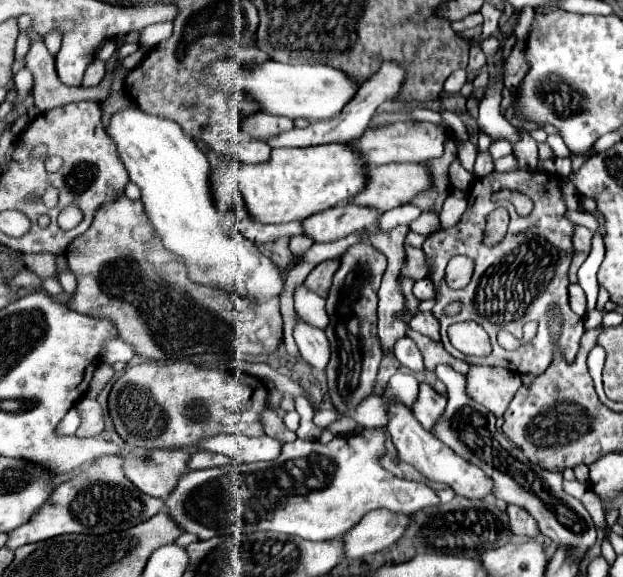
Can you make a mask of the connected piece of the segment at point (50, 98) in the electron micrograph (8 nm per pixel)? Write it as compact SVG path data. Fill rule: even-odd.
M41 39L31 43L31 49L29 49L25 61L27 61L27 69L31 69L31 73L35 77L33 97L35 97L35 107L41 113L51 111L51 109L61 107L61 105L67 105L67 103L77 103L77 101L87 101L87 99L101 103L109 95L113 75L117 75L117 73L123 77L127 75L127 69L121 67L119 71L107 75L97 87L75 87L75 89L71 89L69 85L63 85L59 81L53 57Z

